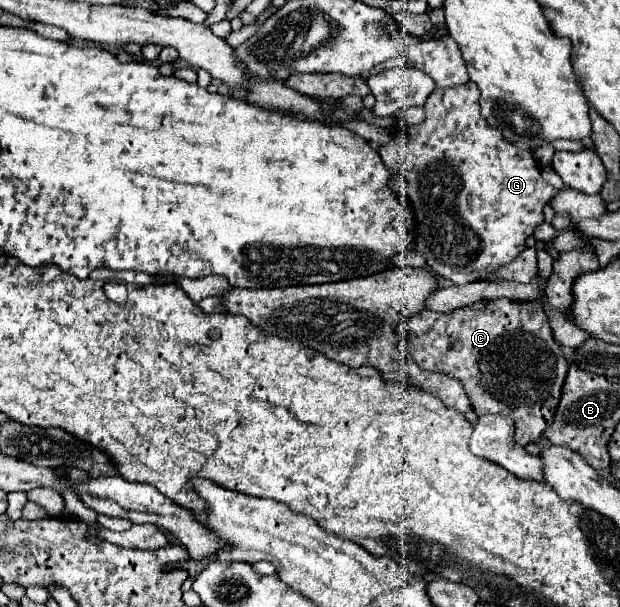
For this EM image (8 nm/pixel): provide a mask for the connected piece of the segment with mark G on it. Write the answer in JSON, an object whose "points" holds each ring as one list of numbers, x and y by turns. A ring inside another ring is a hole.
{"points":[[474,83,436,89,424,105,424,121,420,125,402,125,398,141,380,147,384,165,394,173,390,187,402,199,402,205,414,215,416,237,414,251,426,259,432,273,456,283,474,283,516,259,524,249,534,227,544,221,542,207,558,193,556,187,542,179,540,165,530,151,520,151,502,139,480,115,478,87]]}

